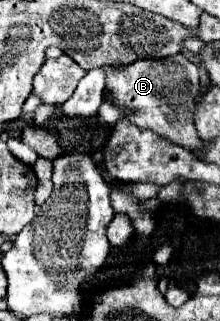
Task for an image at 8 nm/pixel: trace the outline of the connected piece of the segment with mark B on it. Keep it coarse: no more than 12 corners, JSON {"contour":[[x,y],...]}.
{"contour":[[183,54],[109,68],[113,104],[187,150],[201,68]]}

